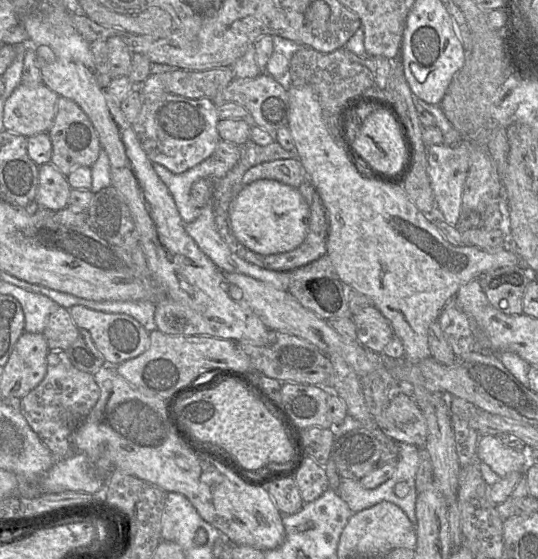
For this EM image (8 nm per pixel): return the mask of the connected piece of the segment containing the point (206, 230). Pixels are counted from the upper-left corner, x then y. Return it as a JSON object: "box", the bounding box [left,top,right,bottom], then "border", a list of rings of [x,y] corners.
{"box":[185,201,291,290],"border":[[[212,201],[200,209],[197,219],[185,224],[185,230],[200,250],[224,273],[244,274],[279,290],[288,290],[291,281],[290,271],[264,269],[243,260],[230,250],[216,229]]]}

